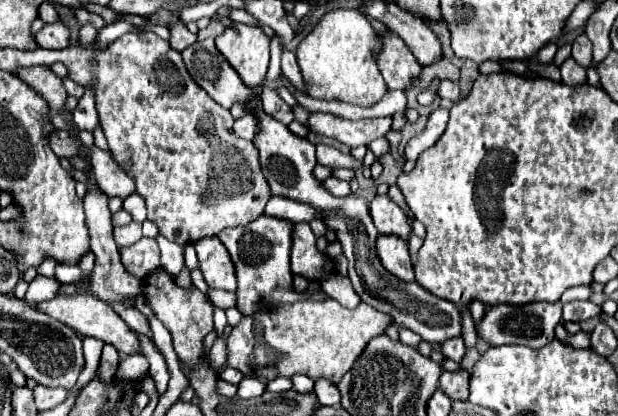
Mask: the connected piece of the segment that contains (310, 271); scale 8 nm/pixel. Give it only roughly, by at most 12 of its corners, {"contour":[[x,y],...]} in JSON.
{"contour":[[309,222],[293,226],[291,270],[323,280],[335,264],[317,250]]}

